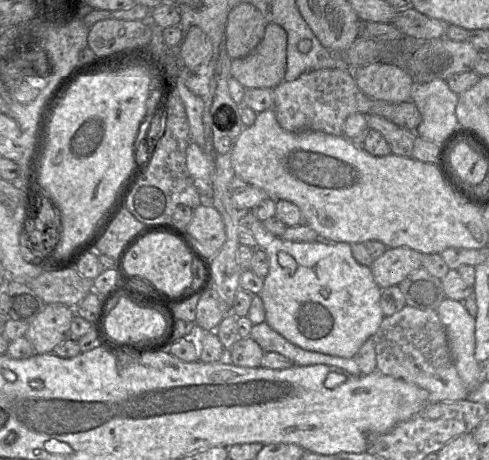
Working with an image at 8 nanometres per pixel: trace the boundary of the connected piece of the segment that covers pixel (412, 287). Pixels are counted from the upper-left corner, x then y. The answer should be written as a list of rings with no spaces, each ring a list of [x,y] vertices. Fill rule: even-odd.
[[[421,267],[398,285],[406,304],[417,309],[436,310],[445,299],[442,280]]]

